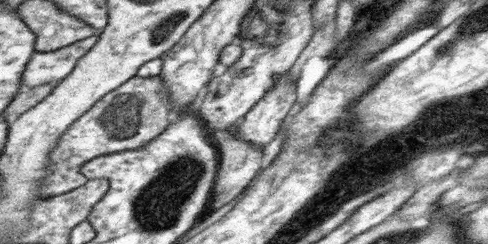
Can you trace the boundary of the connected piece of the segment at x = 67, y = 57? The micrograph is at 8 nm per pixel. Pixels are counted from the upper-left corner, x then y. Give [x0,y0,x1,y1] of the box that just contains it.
[22,36,100,90]

